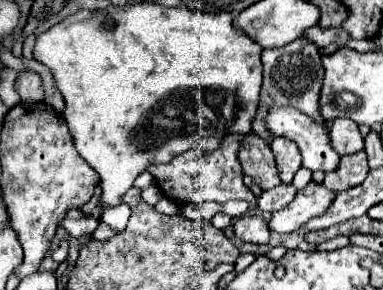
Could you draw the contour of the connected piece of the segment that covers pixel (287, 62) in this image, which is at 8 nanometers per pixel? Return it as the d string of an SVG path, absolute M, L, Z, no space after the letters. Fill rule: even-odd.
M306 37L296 39L294 43L288 43L286 47L278 49L264 49L262 51L262 63L264 63L264 83L260 93L260 109L252 121L252 133L262 137L266 143L272 143L276 135L270 135L266 131L266 125L262 123L262 115L266 115L266 107L270 103L290 103L292 107L298 107L304 115L310 115L316 123L326 123L322 115L318 115L318 95L322 89L322 53L320 47L316 47Z

